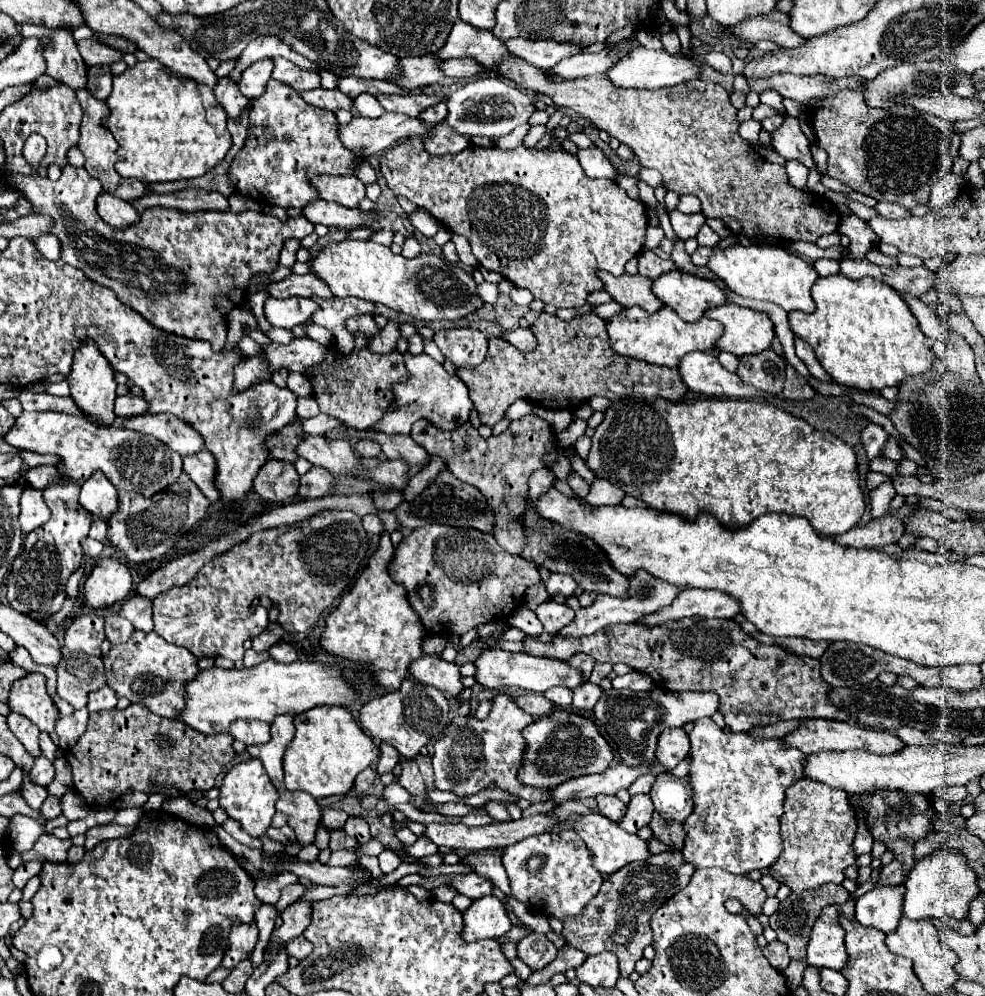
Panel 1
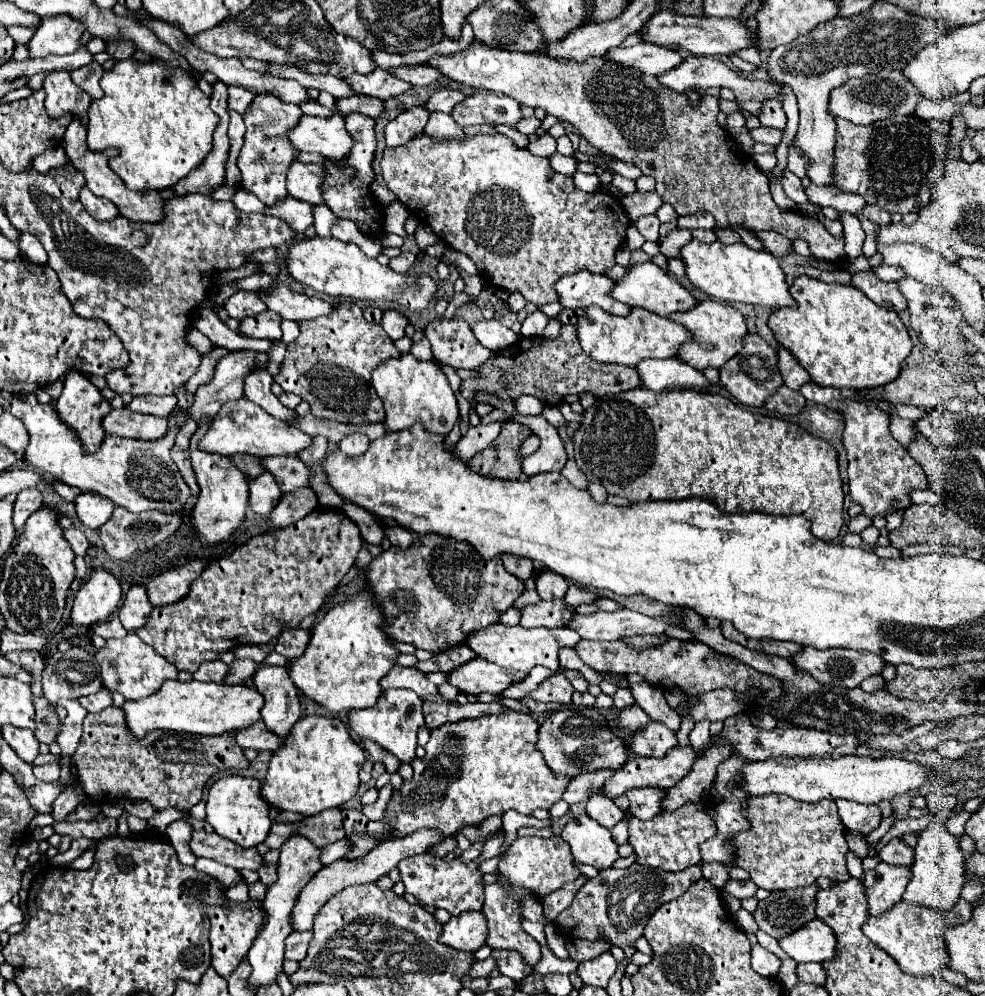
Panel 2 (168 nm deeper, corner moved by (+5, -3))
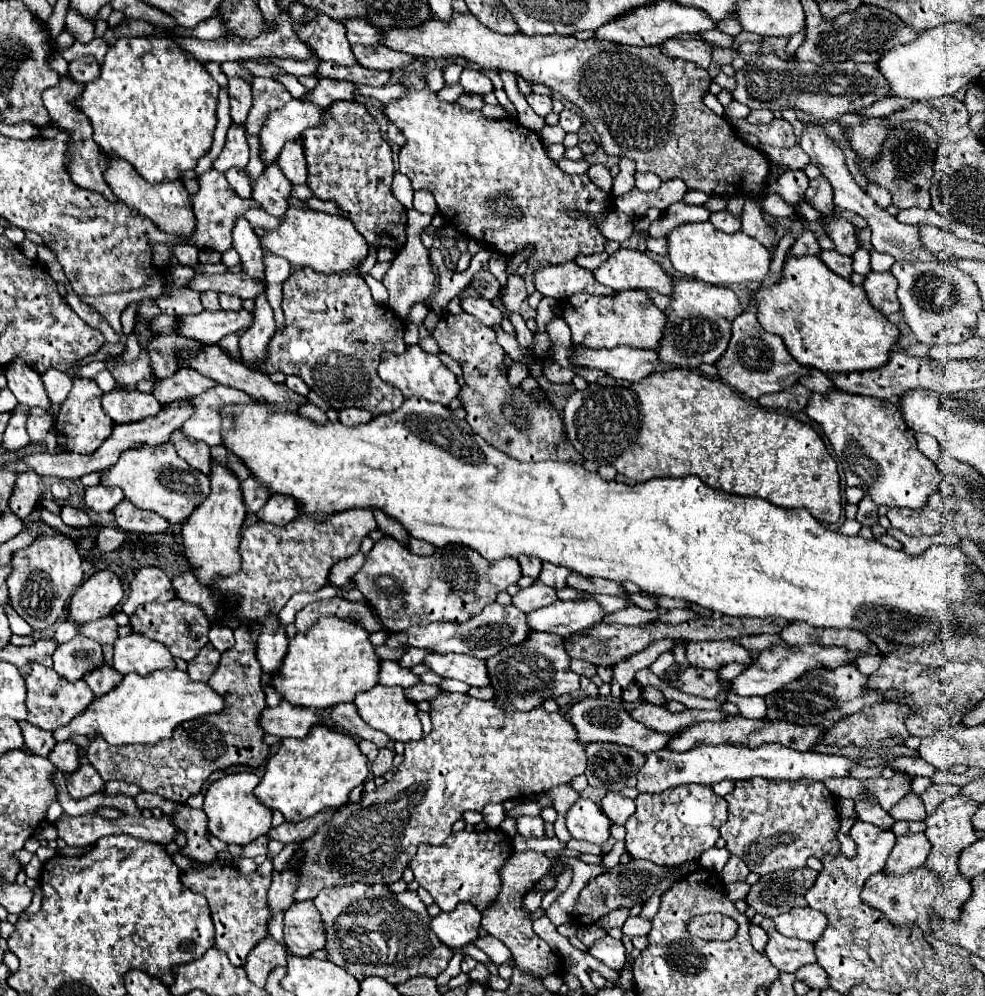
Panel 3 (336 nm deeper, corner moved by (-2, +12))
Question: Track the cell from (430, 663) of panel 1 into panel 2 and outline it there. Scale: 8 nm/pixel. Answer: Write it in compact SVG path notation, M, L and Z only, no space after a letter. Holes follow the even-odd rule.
M396 666L392 668L382 680L380 680L382 690L388 688L408 688L414 690L422 700L432 700L438 696L438 688L426 680L426 674L416 670L416 668L404 668L404 666Z

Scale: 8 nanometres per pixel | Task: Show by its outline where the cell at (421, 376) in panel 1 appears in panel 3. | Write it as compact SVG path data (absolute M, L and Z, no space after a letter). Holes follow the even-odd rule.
M409 345L403 355L381 353L381 363L379 363L377 373L385 383L397 387L405 399L407 397L423 397L433 403L449 405L453 399L459 397L459 391L461 391L453 371L449 371L449 367L437 355L423 351L419 345Z

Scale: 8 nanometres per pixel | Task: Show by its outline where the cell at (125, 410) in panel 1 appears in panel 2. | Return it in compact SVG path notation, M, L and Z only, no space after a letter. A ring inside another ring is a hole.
M174 394L168 396L138 396L132 400L132 404L128 404L128 408L132 408L134 412L144 412L144 414L152 414L158 418L168 418L170 412L176 408L178 398Z

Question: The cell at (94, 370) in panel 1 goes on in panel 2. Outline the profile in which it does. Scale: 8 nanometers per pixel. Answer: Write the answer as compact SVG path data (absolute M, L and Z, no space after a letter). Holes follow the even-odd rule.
M68 370L66 372L66 380L64 380L64 390L60 394L60 398L54 404L58 416L62 422L66 422L68 426L72 426L76 430L76 436L82 442L84 452L96 452L102 444L102 440L106 438L106 432L102 430L100 420L106 416L106 412L110 412L110 404L102 398L100 390L82 374L76 370Z

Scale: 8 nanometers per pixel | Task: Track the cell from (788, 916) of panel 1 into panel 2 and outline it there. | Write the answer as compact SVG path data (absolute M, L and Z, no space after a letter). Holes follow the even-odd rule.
M812 884L806 888L770 892L770 896L752 912L758 928L776 940L802 928L806 922L816 918L814 904L818 890L820 888Z

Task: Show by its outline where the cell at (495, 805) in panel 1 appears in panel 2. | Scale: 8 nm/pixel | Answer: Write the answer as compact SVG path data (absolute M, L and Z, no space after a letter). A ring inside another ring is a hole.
M500 830L498 836L486 840L482 854L472 862L462 862L460 858L444 860L444 858L436 858L428 852L412 856L412 858L404 858L398 864L404 888L420 904L444 908L446 912L450 912L450 916L460 916L462 912L468 912L468 910L482 910L482 904L484 904L484 880L482 880L482 876L484 874L478 870L478 866L480 866L480 862L498 856L502 842L504 842L504 830Z

